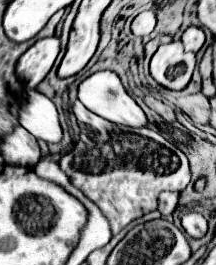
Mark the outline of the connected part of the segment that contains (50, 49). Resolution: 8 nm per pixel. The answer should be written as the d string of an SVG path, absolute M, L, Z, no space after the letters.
M48 37L36 41L18 61L18 73L24 83L25 89L35 89L38 83L48 75L56 57L60 53L60 39Z

